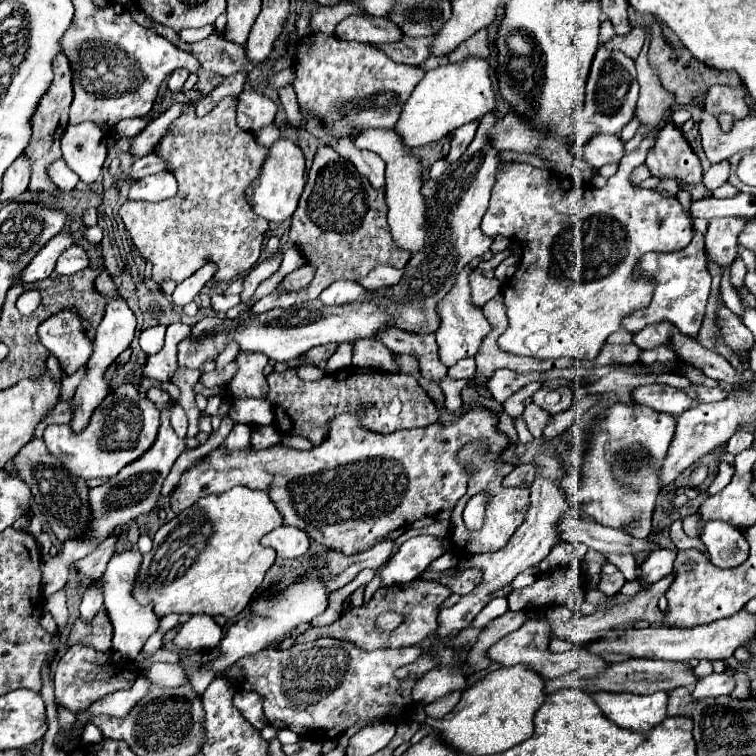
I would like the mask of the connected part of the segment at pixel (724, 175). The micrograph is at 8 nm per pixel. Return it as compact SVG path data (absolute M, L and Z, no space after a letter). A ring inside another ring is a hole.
M722 160L718 164L712 164L708 168L708 172L704 174L704 186L708 190L714 190L714 188L722 186L724 182L728 182L728 176L730 176L730 162L728 160Z

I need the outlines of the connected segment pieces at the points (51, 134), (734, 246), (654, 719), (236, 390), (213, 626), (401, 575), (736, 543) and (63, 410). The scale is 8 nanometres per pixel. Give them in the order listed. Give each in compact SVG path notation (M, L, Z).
M58 54L54 60L54 84L50 86L50 90L46 92L46 96L40 102L38 112L32 118L32 140L28 144L28 154L32 158L32 180L30 180L30 190L48 190L54 192L56 186L52 184L52 180L46 178L46 168L60 160L60 136L64 134L66 126L68 126L68 110L72 104L72 72L70 72L70 62L68 56Z
M730 216L730 218L712 218L706 238L706 252L710 258L722 266L732 266L738 258L738 236L746 226L746 218Z
M666 692L650 696L592 694L592 698L612 722L628 730L650 730L666 718Z
M238 354L234 364L238 366L238 372L226 386L226 398L234 398L234 402L242 398L266 400L264 394L268 394L268 382L262 370L268 364L268 356Z
M208 614L190 616L188 622L176 628L172 644L186 650L214 650L222 640L222 628Z
M416 536L406 540L398 552L382 566L376 570L376 576L382 582L382 588L396 586L396 584L406 584L414 578L418 578L424 568L442 556L446 550L450 550L450 544L446 546L434 538L434 536Z
M708 520L702 526L700 540L704 542L710 562L718 568L740 566L748 558L748 542L734 526L720 520Z
M72 399L66 402L58 403L54 410L38 424L34 432L34 436L42 438L45 428L50 424L66 424L72 419L73 410L71 407Z

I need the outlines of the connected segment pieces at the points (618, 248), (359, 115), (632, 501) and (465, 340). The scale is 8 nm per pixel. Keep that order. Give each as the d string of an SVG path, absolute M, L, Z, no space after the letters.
M654 132L640 142L640 146L622 158L618 172L608 178L604 188L586 188L582 196L570 198L568 190L562 190L562 176L550 170L534 168L530 164L506 164L492 188L492 198L486 214L482 216L480 230L489 237L504 236L520 244L522 258L512 280L504 284L504 304L508 314L508 330L498 338L498 346L506 352L532 356L538 360L548 358L578 358L594 360L606 342L606 338L622 330L624 316L642 310L652 300L656 282L648 276L634 276L640 256L648 252L676 252L692 240L688 215L676 198L662 196L656 190L636 190L630 184L630 172L634 166L644 164L648 150L654 144Z
M312 32L310 36L300 38L298 44L294 66L294 90L298 104L304 110L316 110L322 122L330 126L336 136L350 136L354 128L396 126L404 102L424 76L420 66L396 64L388 58L388 54L372 44L338 40L336 34Z
M614 402L610 408L606 408L604 418L596 420L594 424L582 424L582 430L588 444L584 446L584 464L580 468L582 482L574 494L574 500L598 524L622 528L638 538L648 536L654 502L660 494L660 462L664 462L664 454L668 452L668 446L672 444L672 438L676 434L676 416L654 412L648 410L648 406L640 406L634 402Z
M470 264L464 266L464 270L456 276L456 282L454 282L450 294L446 294L446 298L442 298L440 306L436 308L438 316L440 316L440 328L436 330L436 342L438 342L438 348L440 348L440 360L446 366L454 366L460 358L476 356L476 352L482 346L482 340L492 330L490 322L482 314L482 308L478 308L472 302L472 288L470 288L468 276L470 276Z

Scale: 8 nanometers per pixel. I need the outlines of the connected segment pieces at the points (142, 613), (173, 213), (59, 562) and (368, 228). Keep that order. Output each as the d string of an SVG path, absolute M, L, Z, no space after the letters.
M128 550L128 552L120 552L120 554L114 554L104 570L104 574L100 576L100 580L96 582L90 582L86 586L82 586L82 592L80 596L84 596L86 590L90 588L98 588L102 594L104 594L104 608L108 610L108 618L112 622L112 628L114 628L114 638L112 638L112 648L116 652L120 652L124 658L130 658L134 660L142 646L146 644L146 640L158 630L160 626L160 618L156 618L154 610L152 610L152 604L148 606L140 606L136 600L134 600L134 584L136 584L136 574L140 570L140 562L142 562L142 554L140 552L134 552L134 550Z
M224 98L208 116L198 118L192 106L186 108L168 134L160 140L160 156L180 182L178 194L164 202L127 201L120 216L138 252L152 262L152 278L162 282L184 282L206 260L218 266L214 280L230 280L250 270L262 250L262 236L268 222L254 214L246 202L248 186L258 178L268 148L260 146L254 134L236 124L236 98Z
M170 400L162 412L160 412L160 428L158 428L158 436L156 442L136 460L130 462L128 466L124 466L124 470L120 470L120 474L108 478L104 484L90 488L88 492L88 502L90 502L90 510L92 510L92 522L88 526L88 530L84 532L84 538L72 538L68 542L64 542L64 550L62 554L54 557L49 554L43 555L40 563L42 572L41 584L42 594L47 597L54 592L64 588L66 584L66 576L68 576L68 564L74 560L80 560L84 556L88 556L92 550L96 550L116 528L126 526L130 520L136 520L142 514L148 514L156 508L156 502L160 498L160 488L164 478L168 476L170 466L174 464L174 460L178 458L178 454L186 448L184 440L176 436L176 432L172 430L170 424L170 414L174 408L176 400Z
M318 148L290 228L290 242L304 254L306 262L316 268L314 280L306 288L292 292L280 292L282 284L278 284L272 294L260 298L252 306L252 312L260 314L276 306L294 306L316 300L320 292L332 282L360 282L378 264L404 268L410 260L410 254L400 252L400 248L394 246L386 212L388 206L384 202L384 188L372 188L370 182L362 178L356 168L332 148Z

